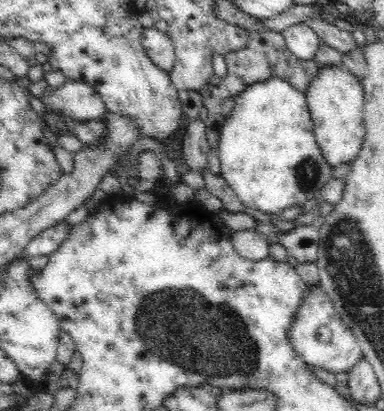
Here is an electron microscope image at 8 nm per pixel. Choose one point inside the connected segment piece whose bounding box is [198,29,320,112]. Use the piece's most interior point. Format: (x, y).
(266, 55)

